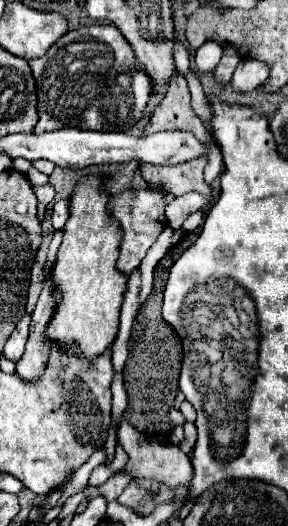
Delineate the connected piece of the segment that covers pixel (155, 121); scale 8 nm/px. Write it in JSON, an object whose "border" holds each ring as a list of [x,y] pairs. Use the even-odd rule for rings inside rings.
{"border":[[[176,76],[170,82],[168,94],[162,104],[152,108],[152,118],[146,124],[146,134],[158,130],[204,130],[202,120],[190,106],[190,90],[184,76]]]}

